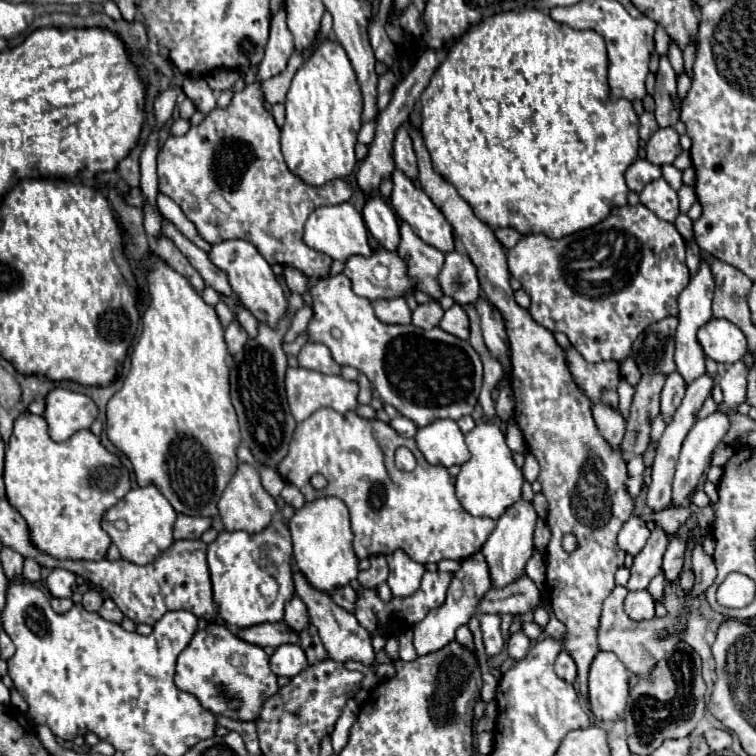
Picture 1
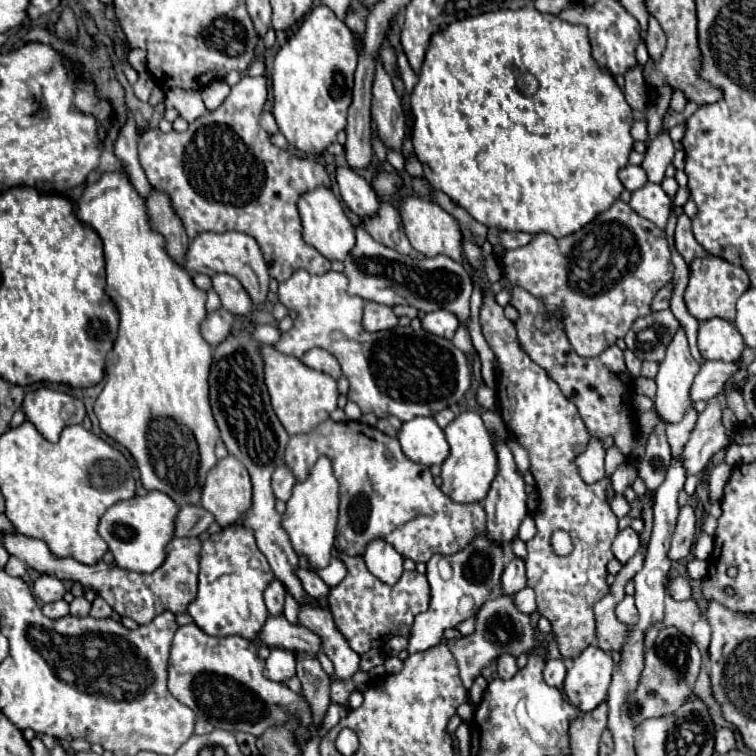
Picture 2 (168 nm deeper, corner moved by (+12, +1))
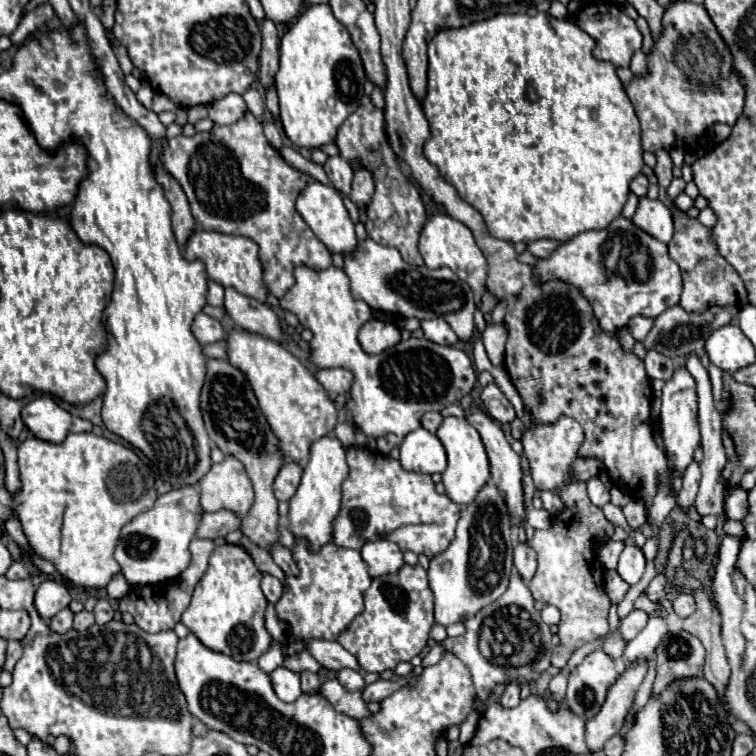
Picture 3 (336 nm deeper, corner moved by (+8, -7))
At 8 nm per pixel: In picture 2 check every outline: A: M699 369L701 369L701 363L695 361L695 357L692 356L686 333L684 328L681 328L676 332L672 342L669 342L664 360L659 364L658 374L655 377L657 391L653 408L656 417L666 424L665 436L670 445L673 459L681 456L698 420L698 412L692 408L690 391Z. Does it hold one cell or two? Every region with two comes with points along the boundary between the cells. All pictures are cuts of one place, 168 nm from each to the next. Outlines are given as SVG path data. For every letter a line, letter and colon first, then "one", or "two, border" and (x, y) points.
A: two, border (691, 408), (676, 423), (666, 424)

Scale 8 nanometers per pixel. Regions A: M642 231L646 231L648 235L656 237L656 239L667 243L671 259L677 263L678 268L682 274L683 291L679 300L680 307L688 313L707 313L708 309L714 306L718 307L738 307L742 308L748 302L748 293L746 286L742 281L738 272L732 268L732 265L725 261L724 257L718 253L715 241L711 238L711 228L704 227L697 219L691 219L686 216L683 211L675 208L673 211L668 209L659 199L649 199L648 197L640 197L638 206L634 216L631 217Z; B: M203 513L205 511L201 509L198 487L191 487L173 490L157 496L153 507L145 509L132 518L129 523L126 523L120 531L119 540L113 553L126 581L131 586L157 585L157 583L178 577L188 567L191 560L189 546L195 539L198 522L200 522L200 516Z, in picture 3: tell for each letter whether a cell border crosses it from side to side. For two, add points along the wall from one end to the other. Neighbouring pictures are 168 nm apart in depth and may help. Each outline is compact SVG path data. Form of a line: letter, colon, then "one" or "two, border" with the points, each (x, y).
A: two, border (672, 211), (671, 216), (674, 230), (667, 244)
B: one

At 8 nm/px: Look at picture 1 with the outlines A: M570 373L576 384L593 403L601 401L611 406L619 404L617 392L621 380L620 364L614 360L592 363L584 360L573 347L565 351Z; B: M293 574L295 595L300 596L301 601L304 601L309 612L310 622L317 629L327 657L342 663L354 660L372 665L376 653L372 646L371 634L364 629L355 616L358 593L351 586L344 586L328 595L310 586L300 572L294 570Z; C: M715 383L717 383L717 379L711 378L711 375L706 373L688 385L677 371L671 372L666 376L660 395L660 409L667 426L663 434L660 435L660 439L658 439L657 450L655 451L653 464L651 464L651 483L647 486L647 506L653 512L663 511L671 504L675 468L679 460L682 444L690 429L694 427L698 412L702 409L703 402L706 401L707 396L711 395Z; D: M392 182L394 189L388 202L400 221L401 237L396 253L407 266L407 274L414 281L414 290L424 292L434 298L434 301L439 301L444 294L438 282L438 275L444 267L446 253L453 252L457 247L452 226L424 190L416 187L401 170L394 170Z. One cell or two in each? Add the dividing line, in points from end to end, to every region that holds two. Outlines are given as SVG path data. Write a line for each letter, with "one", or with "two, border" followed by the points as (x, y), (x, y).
A: one
B: two, border (330, 595), (337, 605), (354, 613)
C: two, border (687, 385), (684, 395), (674, 410), (671, 419), (666, 422)
D: two, border (400, 222), (405, 221), (421, 239), (445, 254)

